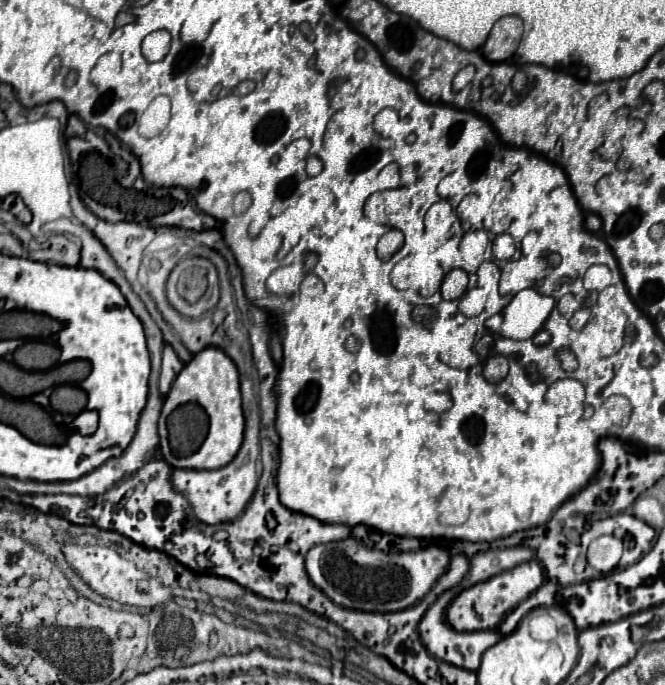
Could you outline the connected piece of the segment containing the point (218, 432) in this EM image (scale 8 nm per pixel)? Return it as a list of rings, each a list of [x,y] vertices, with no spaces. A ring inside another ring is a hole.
[[[206,347],[184,365],[162,405],[160,433],[160,453],[164,461],[176,469],[220,469],[234,459],[242,445],[244,415],[238,369],[224,351]],[[172,415],[176,415],[176,427]],[[200,423],[206,427],[204,433]]]

